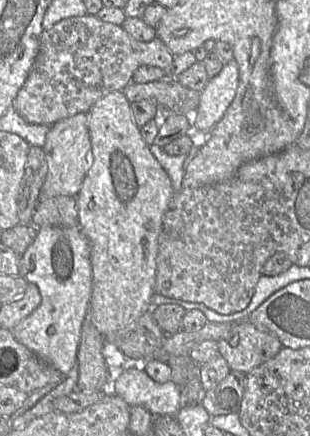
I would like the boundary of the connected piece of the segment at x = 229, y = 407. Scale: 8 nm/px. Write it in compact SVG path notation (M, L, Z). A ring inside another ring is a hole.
M231 370L216 387L205 393L201 405L211 416L239 412L245 381L246 374Z

